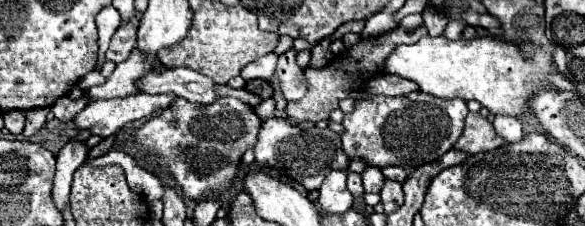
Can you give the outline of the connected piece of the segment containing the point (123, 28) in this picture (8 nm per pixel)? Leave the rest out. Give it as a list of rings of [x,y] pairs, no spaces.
[[[134,17],[134,21],[130,23],[120,23],[120,27],[116,29],[116,37],[112,37],[110,47],[106,51],[106,61],[126,61],[126,57],[130,55],[130,51],[136,45],[136,29],[138,29],[138,17]]]

